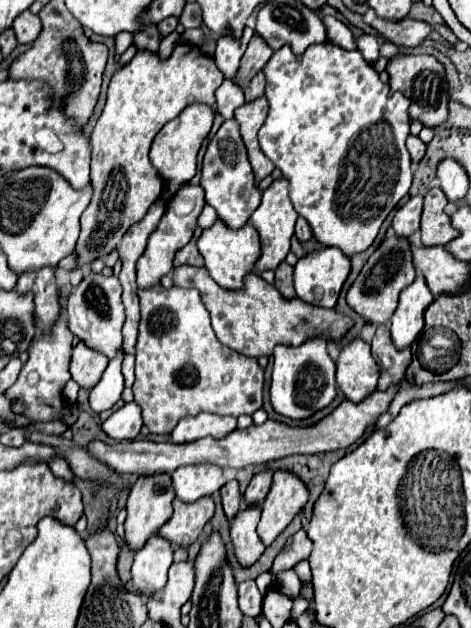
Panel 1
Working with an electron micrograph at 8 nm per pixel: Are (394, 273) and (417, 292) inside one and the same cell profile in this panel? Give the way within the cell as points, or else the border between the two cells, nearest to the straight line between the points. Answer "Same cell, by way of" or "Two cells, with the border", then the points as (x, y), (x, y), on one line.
Two cells, with the border (389, 324), (397, 309), (401, 292), (413, 284), (417, 272)

